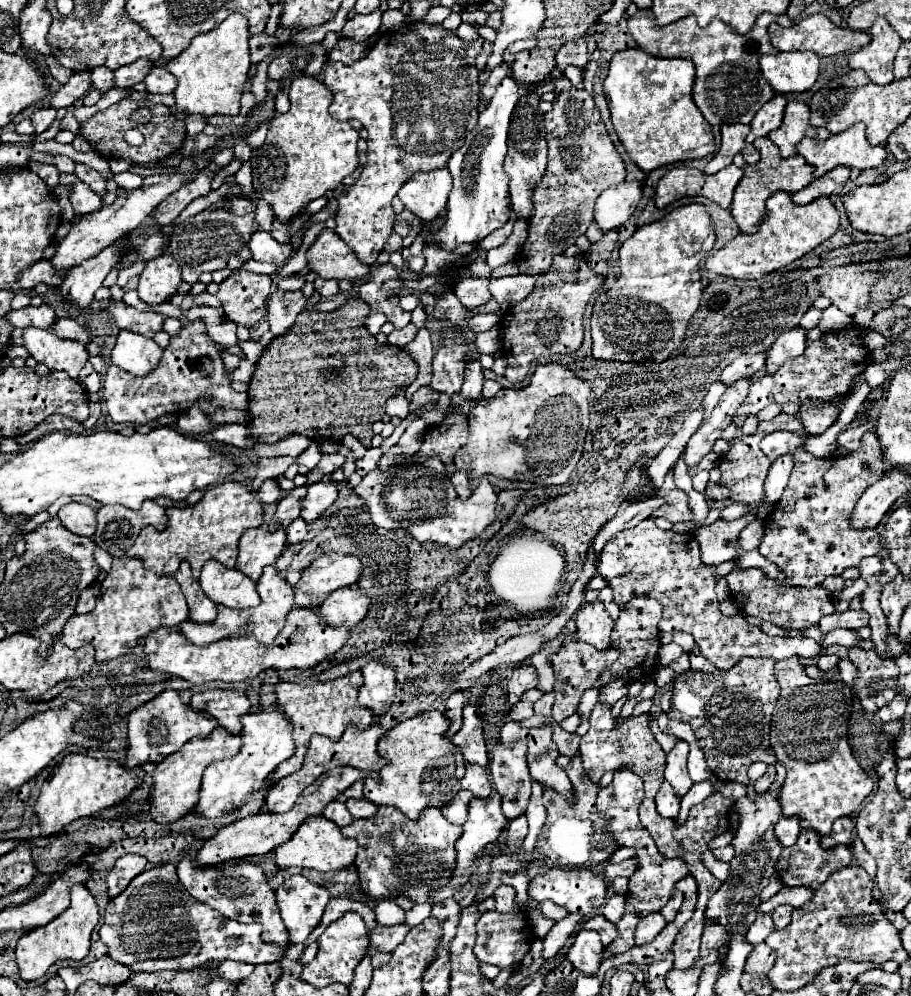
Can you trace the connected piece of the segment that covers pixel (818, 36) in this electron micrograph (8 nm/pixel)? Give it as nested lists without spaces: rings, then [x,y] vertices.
[[[812,14],[806,16],[804,20],[796,22],[790,28],[782,28],[778,24],[770,24],[768,26],[768,34],[770,34],[770,42],[776,50],[782,52],[792,52],[792,50],[812,50],[820,56],[836,56],[842,52],[854,52],[862,46],[866,46],[870,42],[870,34],[868,32],[854,32],[850,28],[840,28],[836,24],[832,24],[824,14]]]

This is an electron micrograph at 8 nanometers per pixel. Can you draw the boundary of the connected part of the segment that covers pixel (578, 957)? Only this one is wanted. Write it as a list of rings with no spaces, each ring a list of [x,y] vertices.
[[[580,930],[568,952],[568,960],[584,974],[596,974],[602,964],[602,952],[604,946],[600,942],[600,934],[594,930]]]

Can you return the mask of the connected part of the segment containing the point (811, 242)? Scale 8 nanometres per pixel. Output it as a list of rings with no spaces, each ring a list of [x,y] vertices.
[[[776,192],[766,202],[766,216],[760,230],[756,234],[738,234],[722,250],[712,252],[706,258],[706,268],[728,278],[760,280],[762,276],[802,258],[834,236],[838,230],[838,220],[838,210],[826,196],[820,196],[806,206],[796,206],[792,204],[788,192]]]

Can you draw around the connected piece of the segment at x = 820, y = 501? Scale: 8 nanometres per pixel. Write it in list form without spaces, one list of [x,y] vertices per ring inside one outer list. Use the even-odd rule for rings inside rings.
[[[772,432],[762,438],[762,452],[774,462],[782,454],[794,458],[794,468],[782,498],[772,506],[764,520],[764,538],[760,554],[774,562],[786,576],[788,584],[814,588],[826,576],[840,576],[846,568],[858,566],[862,558],[880,550],[880,534],[876,530],[854,530],[850,514],[862,492],[882,478],[884,462],[874,432],[862,436],[862,444],[848,456],[816,458],[804,450],[808,434]]]

